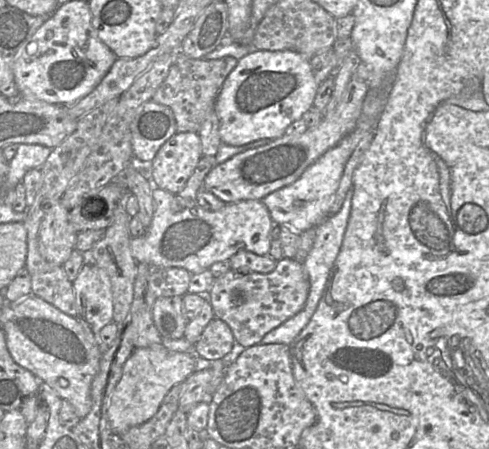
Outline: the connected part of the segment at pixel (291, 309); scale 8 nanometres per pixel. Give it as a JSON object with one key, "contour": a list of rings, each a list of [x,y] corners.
{"contour":[[[282,258],[277,261],[274,270],[268,273],[228,271],[215,279],[207,300],[213,308],[215,318],[227,323],[236,343],[246,349],[260,344],[268,332],[301,311],[309,289],[309,278],[303,262]]]}

